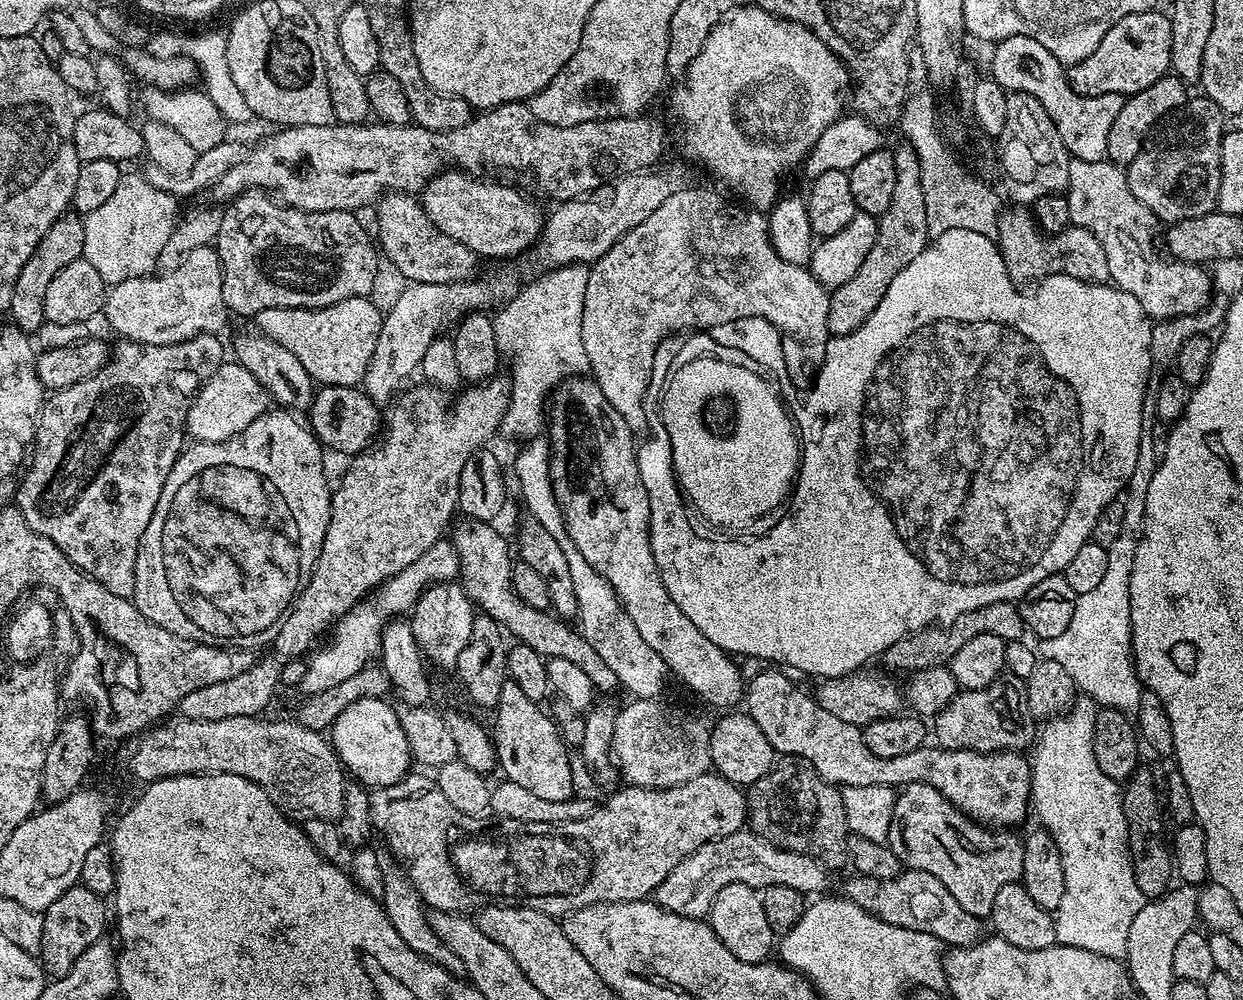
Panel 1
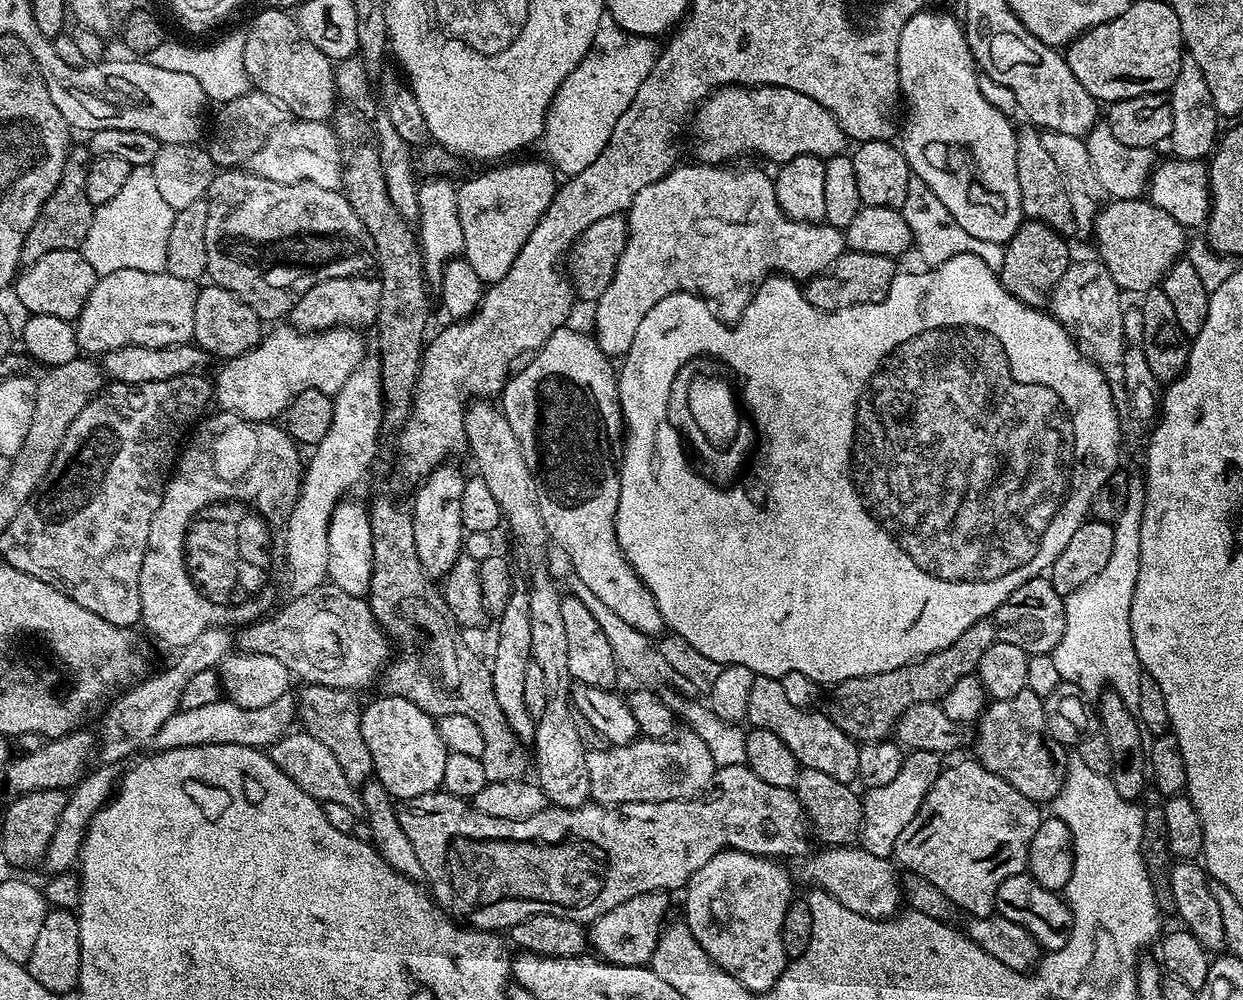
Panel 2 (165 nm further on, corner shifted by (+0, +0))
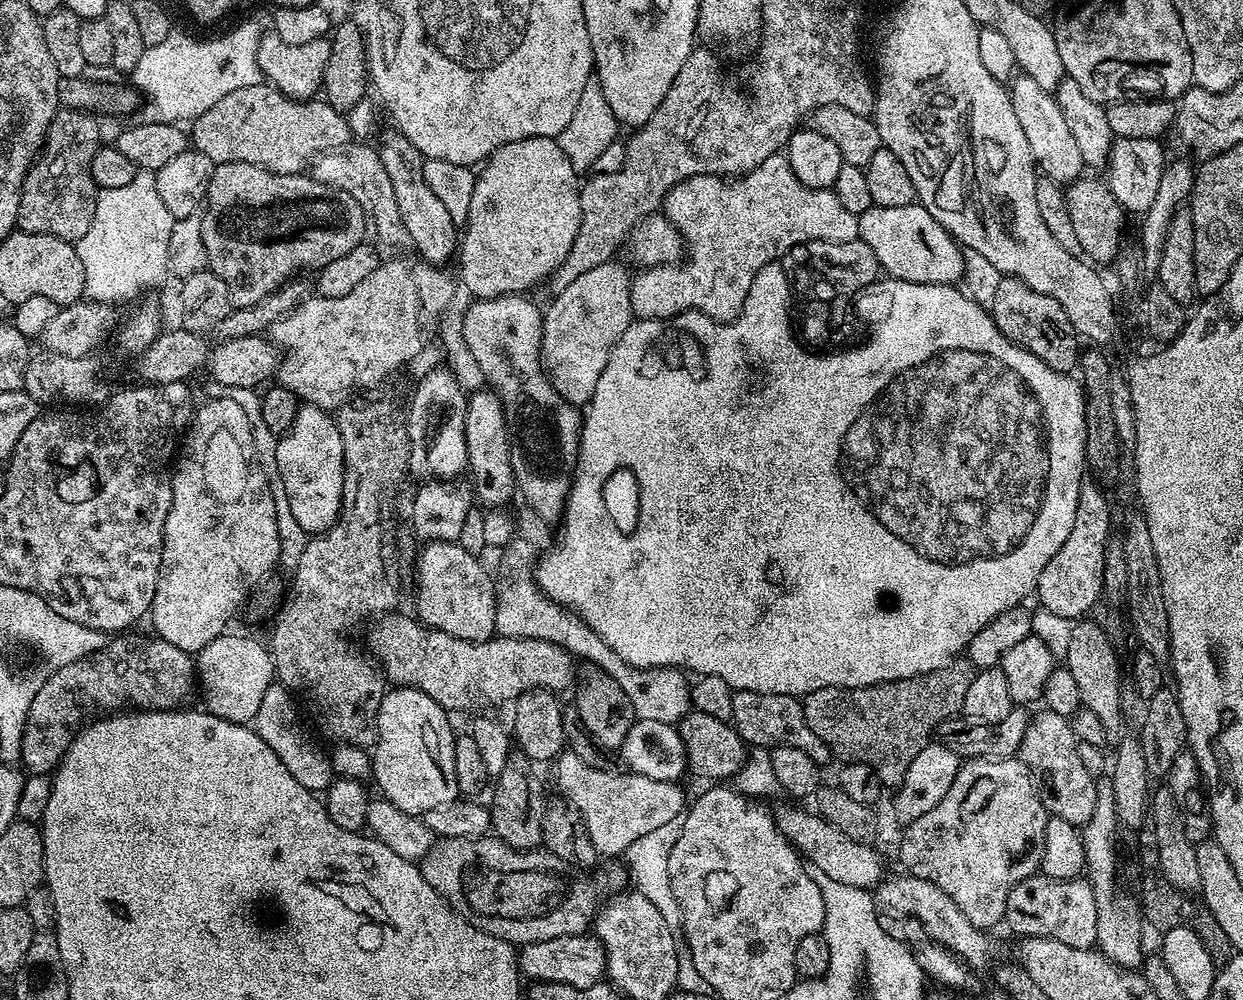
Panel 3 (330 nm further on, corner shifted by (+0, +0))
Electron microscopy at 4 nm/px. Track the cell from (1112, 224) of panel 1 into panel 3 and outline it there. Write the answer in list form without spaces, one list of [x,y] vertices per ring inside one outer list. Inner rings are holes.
[[[1023,74],[1017,75],[1010,84],[1010,95],[1014,114],[1018,117],[1018,122],[1022,130],[1026,133],[1026,142],[1030,146],[1030,154],[1036,160],[1037,169],[1047,179],[1055,184],[1067,186],[1081,179],[1086,165],[1082,154],[1078,150],[1078,145],[1068,129],[1066,118],[1062,118],[1062,110],[1058,106],[1053,93],[1042,90],[1034,78]]]

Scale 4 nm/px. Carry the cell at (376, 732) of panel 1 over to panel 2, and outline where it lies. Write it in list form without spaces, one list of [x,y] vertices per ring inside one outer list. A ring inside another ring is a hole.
[[[381,695],[379,699],[360,713],[362,738],[370,748],[375,779],[400,802],[437,791],[444,783],[449,751],[438,734],[436,720],[401,696]]]

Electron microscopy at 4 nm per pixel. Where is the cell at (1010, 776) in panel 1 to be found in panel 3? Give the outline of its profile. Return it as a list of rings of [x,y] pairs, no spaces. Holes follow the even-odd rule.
[[[736,690],[732,693],[732,717],[730,723],[745,745],[769,750],[778,744],[798,746],[798,750],[806,750],[810,758],[821,766],[827,765],[827,760],[833,759],[832,751],[825,746],[822,738],[806,726],[803,703],[797,697],[786,694],[762,694],[754,690]]]

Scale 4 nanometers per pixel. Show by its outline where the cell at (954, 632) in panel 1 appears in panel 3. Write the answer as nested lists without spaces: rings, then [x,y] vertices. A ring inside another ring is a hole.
[[[957,658],[938,670],[930,670],[930,674],[918,674],[914,678],[861,688],[826,686],[803,696],[806,726],[822,738],[833,757],[870,766],[885,789],[895,790],[904,780],[906,770],[910,770],[910,762],[922,754],[940,724],[963,713],[966,690],[973,675],[972,661]]]

